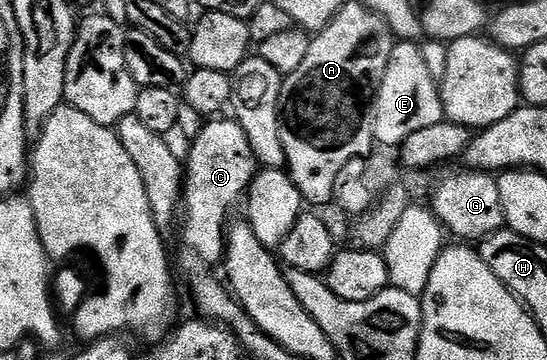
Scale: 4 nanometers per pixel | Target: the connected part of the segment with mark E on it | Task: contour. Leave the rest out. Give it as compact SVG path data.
M397 41L393 45L390 64L386 64L386 76L382 76L382 84L370 111L372 136L379 145L380 142L384 145L381 147L400 148L408 137L422 128L445 121L437 75L432 75L420 48L414 42Z

